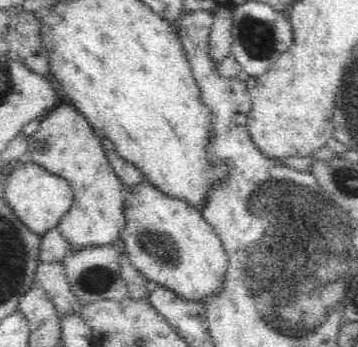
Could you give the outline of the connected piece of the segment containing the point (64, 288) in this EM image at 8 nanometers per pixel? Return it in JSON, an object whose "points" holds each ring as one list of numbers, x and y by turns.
{"points":[[40,262,36,266,34,283,42,285,50,295,60,319,68,315,68,311,81,311,82,302,72,292,63,263]]}

